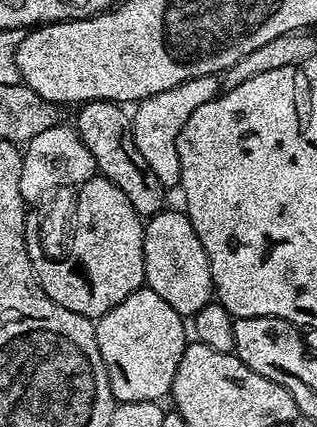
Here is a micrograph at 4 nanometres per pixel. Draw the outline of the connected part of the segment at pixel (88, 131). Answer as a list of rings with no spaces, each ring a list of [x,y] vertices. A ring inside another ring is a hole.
[[[86,102],[80,107],[75,121],[77,135],[87,144],[91,156],[95,156],[97,174],[111,180],[127,200],[131,200],[131,208],[142,216],[158,214],[166,209],[165,194],[167,187],[159,184],[155,172],[143,160],[143,152],[135,148],[133,139],[133,123],[128,113],[124,114],[122,107],[116,102]]]

